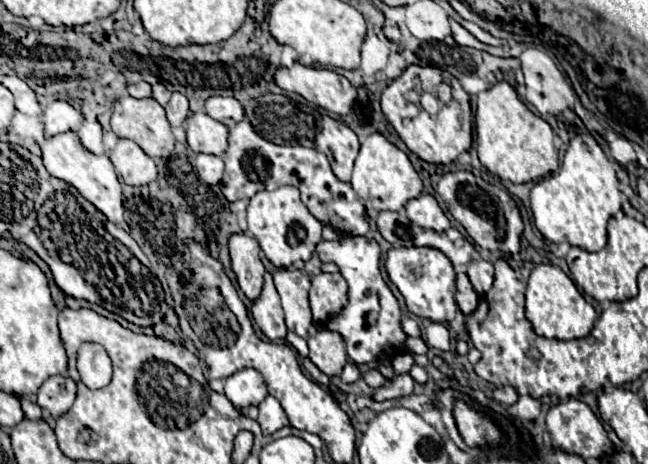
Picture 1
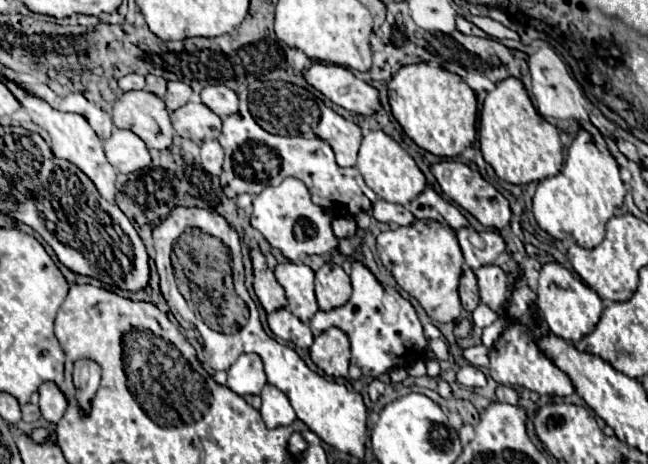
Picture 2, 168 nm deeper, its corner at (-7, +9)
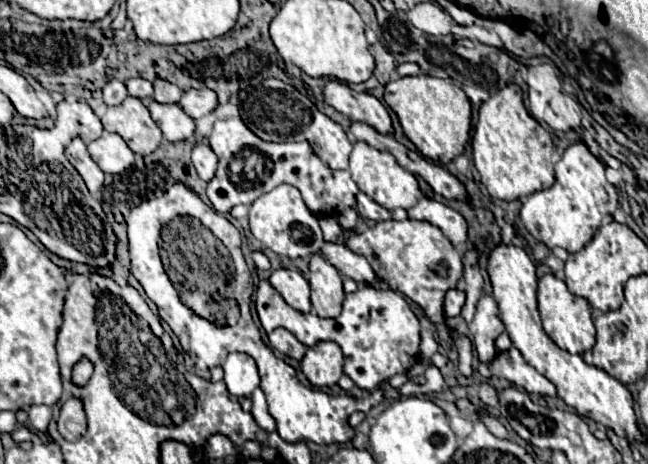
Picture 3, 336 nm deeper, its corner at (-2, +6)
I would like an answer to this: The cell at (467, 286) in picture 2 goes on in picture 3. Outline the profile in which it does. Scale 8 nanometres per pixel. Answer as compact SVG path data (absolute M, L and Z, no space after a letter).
M450 289L450 291L446 293L444 313L446 313L448 317L460 315L460 309L462 309L464 301L466 301L466 293L464 293L464 291L460 291L460 289Z

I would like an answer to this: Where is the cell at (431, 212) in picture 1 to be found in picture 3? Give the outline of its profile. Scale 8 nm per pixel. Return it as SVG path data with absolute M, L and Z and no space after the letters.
M422 197L412 209L408 209L408 217L410 219L418 219L418 221L428 221L436 227L442 229L442 233L454 243L454 245L460 245L460 243L466 243L466 219L454 211L452 207L444 205L444 203L438 203L434 199L428 199L428 197Z

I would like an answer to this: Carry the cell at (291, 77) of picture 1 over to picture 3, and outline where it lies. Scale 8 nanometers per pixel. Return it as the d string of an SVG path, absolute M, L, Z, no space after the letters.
M328 79L322 93L328 105L332 105L336 111L350 117L352 121L366 123L380 133L392 133L390 115L374 95L352 91L346 83L336 79Z

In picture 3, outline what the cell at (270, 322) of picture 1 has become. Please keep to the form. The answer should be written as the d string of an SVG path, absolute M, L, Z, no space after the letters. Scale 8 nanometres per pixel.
M278 327L278 329L274 329L270 335L268 335L268 339L270 339L270 345L274 347L274 349L278 349L280 353L284 353L284 355L288 355L288 357L292 357L292 359L302 359L304 357L304 353L306 353L306 345L302 345L288 329L284 329L284 327Z

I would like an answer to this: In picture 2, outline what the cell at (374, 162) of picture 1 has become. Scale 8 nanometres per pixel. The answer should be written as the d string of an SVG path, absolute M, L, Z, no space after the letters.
M367 132L363 136L357 168L365 180L365 184L377 194L377 198L383 198L387 202L395 202L401 206L407 206L413 198L417 198L425 190L425 176L417 168L415 160L385 132Z

